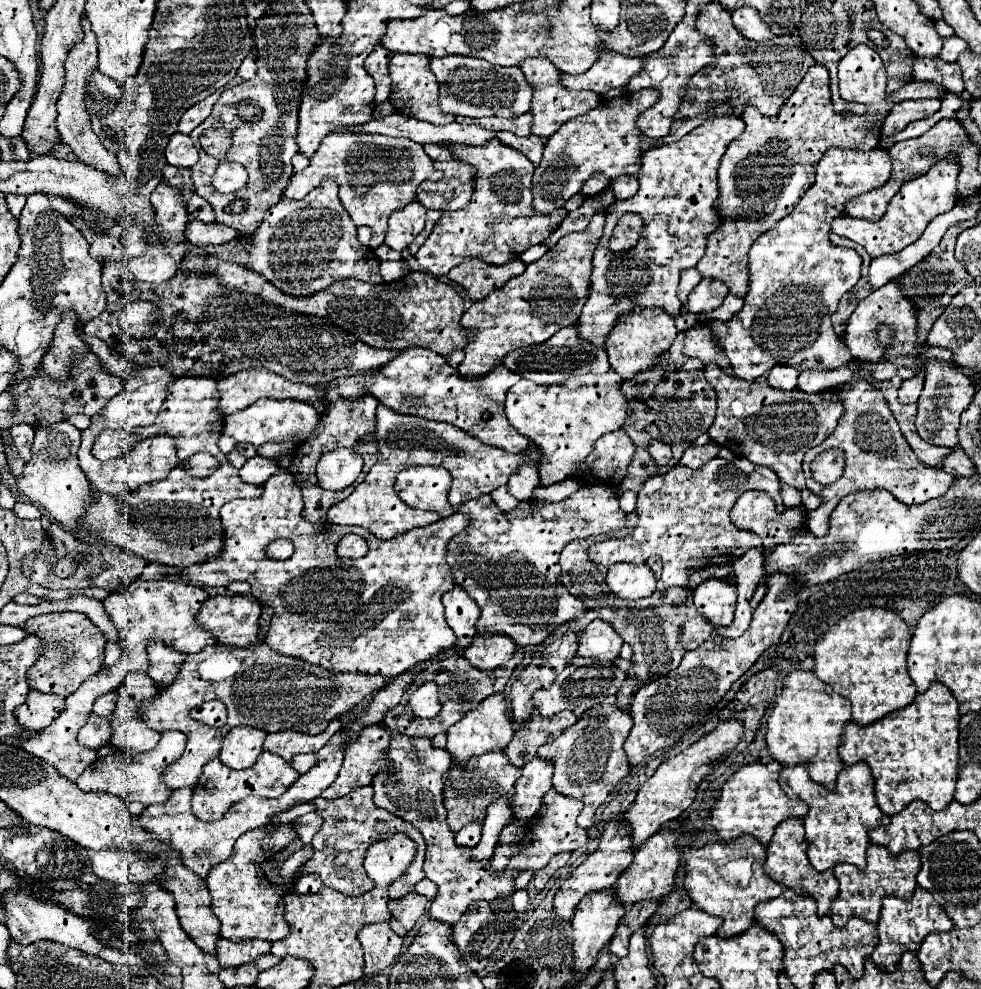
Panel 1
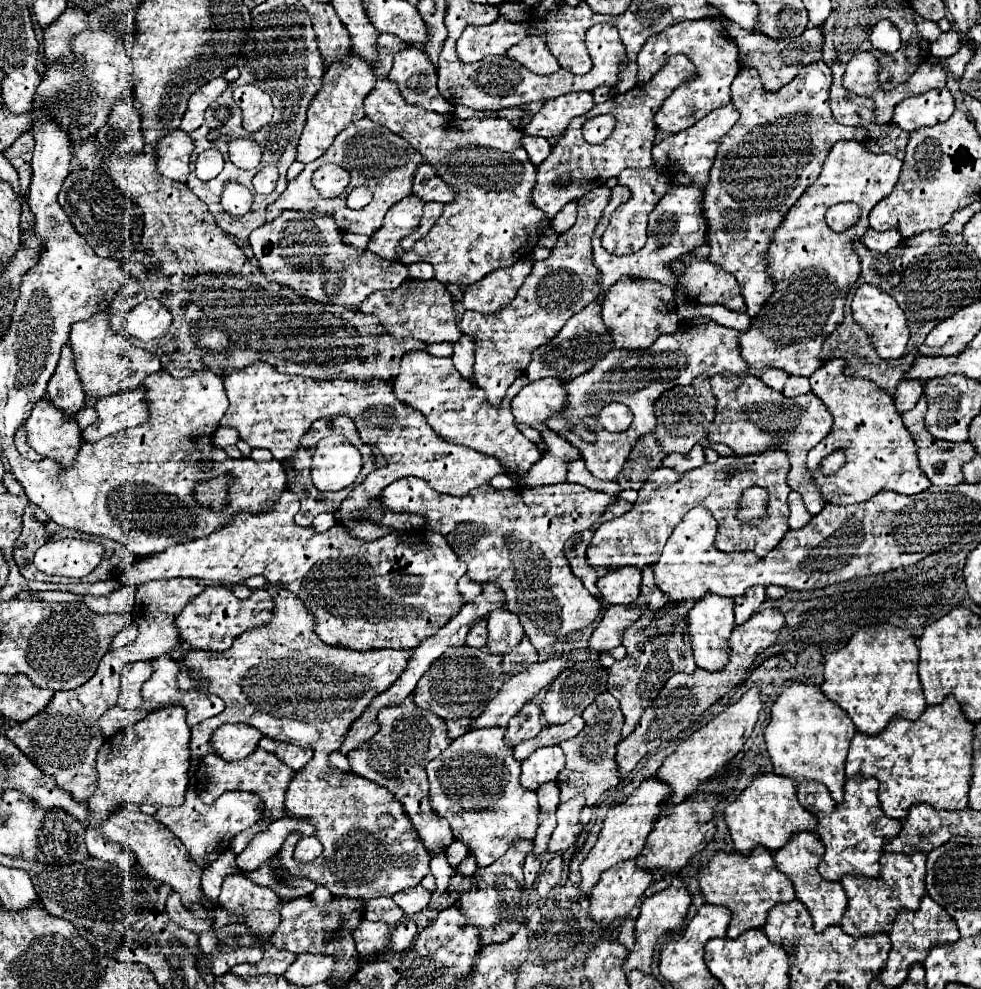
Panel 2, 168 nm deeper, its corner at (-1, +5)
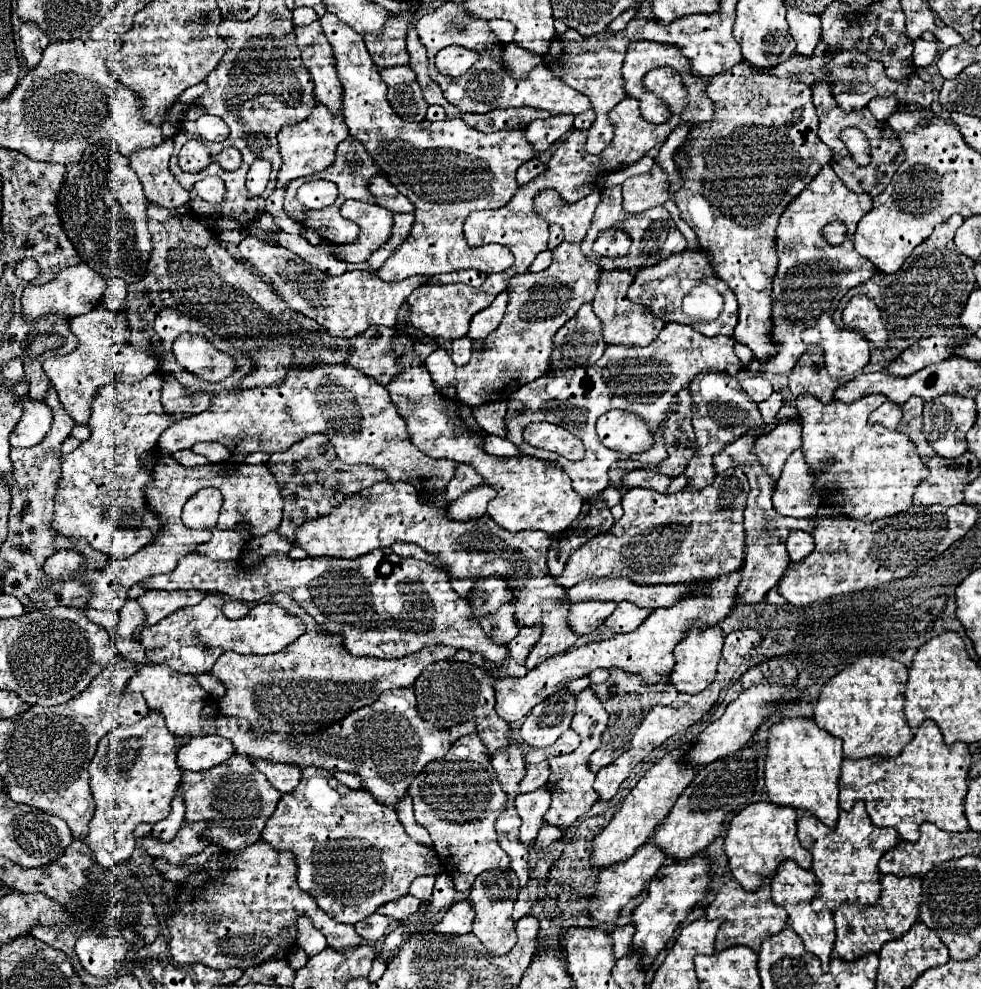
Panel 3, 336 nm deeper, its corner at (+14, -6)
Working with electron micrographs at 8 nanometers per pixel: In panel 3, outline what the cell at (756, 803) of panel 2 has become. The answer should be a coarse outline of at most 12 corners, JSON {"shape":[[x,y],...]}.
{"shape":[[751,804],[731,820],[725,852],[751,892],[795,860],[811,870],[795,810]]}

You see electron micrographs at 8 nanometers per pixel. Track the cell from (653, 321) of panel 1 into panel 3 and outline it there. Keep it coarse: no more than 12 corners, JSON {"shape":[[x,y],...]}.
{"shape":[[601,272],[593,312],[607,344],[649,346],[665,322],[629,302],[633,274]]}

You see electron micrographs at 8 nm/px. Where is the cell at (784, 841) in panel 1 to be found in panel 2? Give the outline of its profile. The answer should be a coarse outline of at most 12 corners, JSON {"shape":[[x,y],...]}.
{"shape":[[798,831],[774,851],[814,931],[838,925],[846,909],[840,883],[816,871],[822,843]]}

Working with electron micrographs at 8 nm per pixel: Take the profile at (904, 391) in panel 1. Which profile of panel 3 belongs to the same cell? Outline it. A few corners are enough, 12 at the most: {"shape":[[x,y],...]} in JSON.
{"shape":[[885,402],[869,414],[869,424],[895,428],[901,406]]}

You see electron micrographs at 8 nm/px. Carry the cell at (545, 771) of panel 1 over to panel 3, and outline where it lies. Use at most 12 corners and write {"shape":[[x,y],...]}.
{"shape":[[549,762],[529,764],[521,792],[545,786]]}

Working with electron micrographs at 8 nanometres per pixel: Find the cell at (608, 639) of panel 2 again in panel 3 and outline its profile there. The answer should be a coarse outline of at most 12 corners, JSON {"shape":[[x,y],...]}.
{"shape":[[619,602],[605,620],[613,632],[633,632],[653,610]]}

